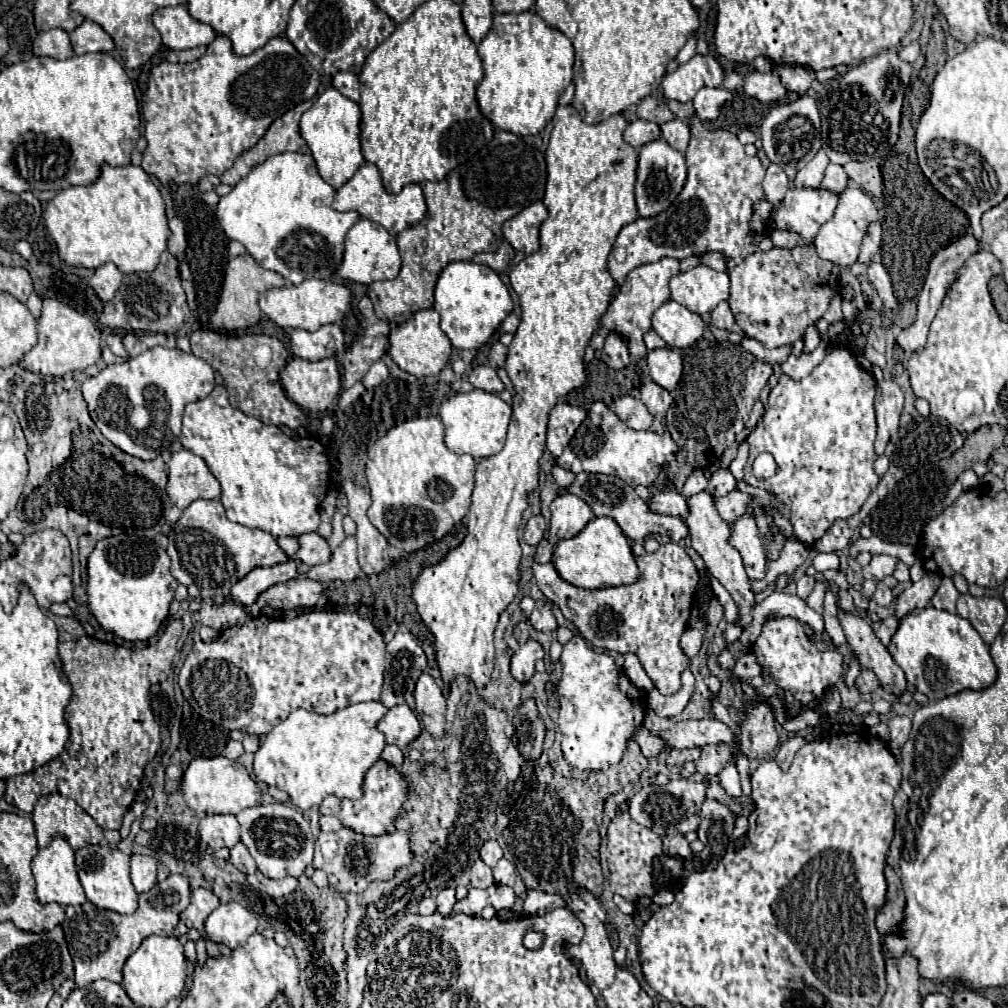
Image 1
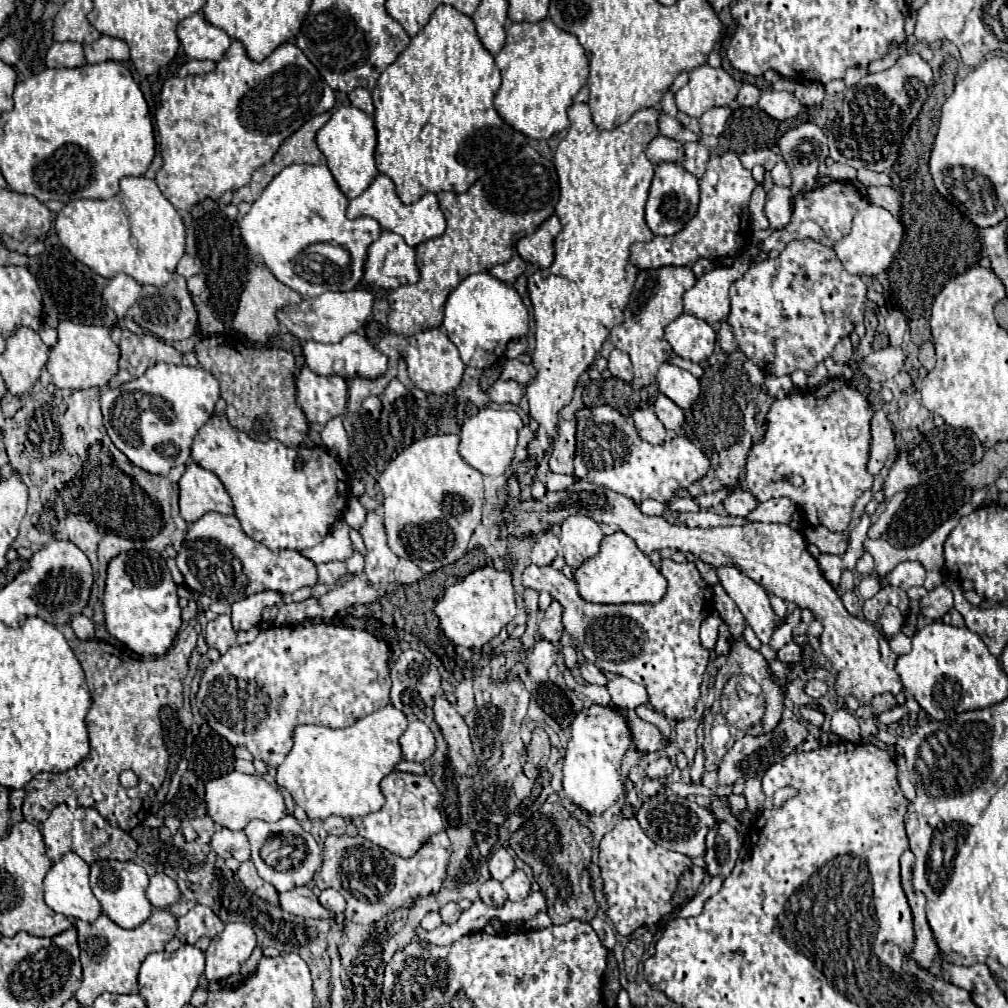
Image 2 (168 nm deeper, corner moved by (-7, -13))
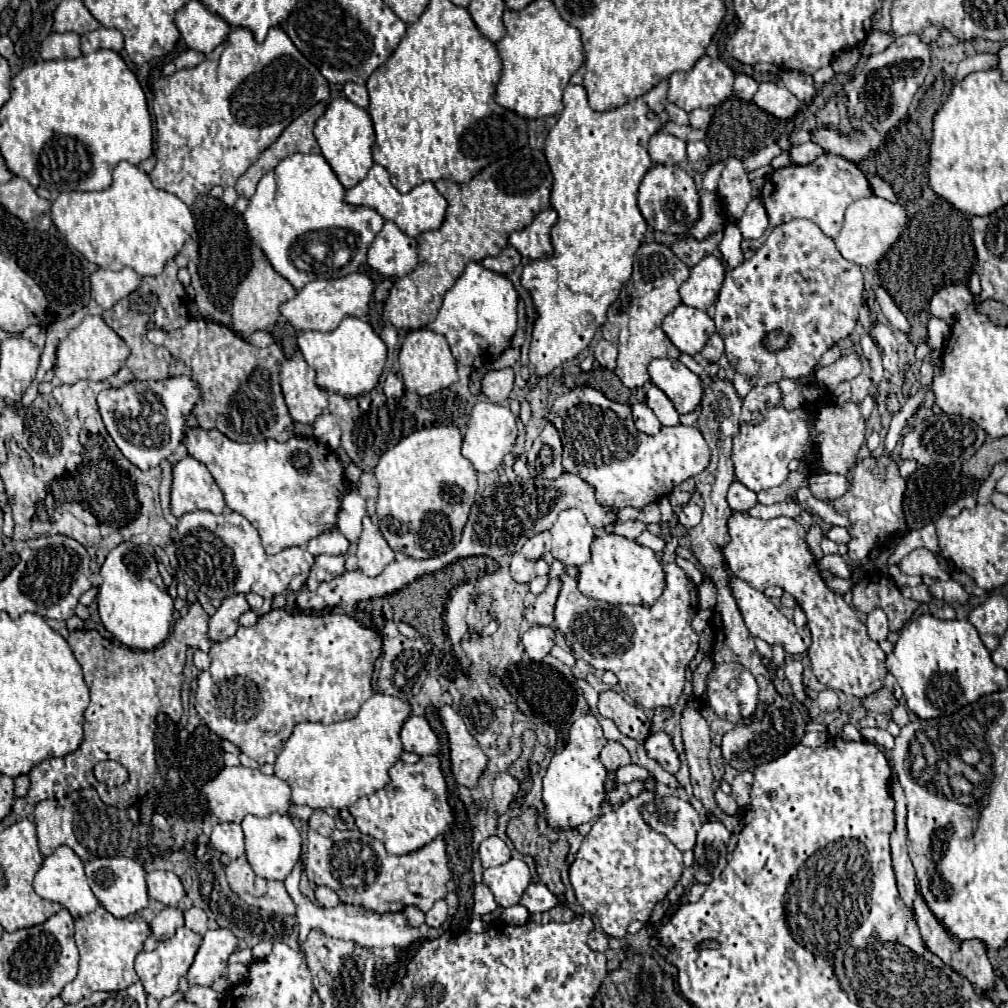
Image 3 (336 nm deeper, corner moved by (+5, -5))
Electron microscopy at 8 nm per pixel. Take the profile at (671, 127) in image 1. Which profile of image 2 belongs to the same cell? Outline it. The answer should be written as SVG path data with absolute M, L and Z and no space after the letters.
M686 143L684 145L684 169L690 171L694 177L702 177L706 171L706 163L710 159L710 151L702 143Z

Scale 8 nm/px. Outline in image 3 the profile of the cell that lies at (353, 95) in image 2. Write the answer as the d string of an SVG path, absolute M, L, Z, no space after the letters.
M346 83L344 85L344 95L358 107L366 109L368 107L368 91L366 85L358 85L358 83Z

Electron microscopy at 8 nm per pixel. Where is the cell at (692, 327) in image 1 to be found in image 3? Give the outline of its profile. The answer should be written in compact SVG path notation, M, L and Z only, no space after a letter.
M678 305L662 321L662 331L682 353L696 355L714 333L714 321L700 309Z

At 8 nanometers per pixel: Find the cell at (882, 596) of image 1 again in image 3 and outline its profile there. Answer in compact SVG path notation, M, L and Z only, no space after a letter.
M876 607L868 613L868 621L866 621L866 627L868 627L868 635L874 639L874 641L884 641L886 635L888 635L888 619L886 619L886 613L884 609Z

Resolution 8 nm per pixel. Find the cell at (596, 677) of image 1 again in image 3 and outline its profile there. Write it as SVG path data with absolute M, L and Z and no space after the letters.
M582 715L578 717L568 735L568 743L562 751L554 753L548 771L544 775L544 791L542 801L546 805L548 823L558 829L578 827L592 817L598 815L600 803L606 797L604 781L606 781L606 767L600 761L600 751L604 749L606 739L602 735L602 727L594 715Z

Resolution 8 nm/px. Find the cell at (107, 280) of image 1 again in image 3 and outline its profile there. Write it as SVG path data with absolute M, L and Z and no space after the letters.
M124 267L122 271L98 269L96 273L92 273L90 281L92 281L94 301L102 309L110 309L122 297L128 297L140 285L138 273L134 269L130 269L130 267Z

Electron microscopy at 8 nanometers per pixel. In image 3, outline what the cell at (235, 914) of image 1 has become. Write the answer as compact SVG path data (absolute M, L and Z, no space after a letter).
M218 927L214 931L206 931L194 963L188 969L190 985L210 987L218 977L222 977L228 965L228 957L234 953L236 945L238 939L230 929Z

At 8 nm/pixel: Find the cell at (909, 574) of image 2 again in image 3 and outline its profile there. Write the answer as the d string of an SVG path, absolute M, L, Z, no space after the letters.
M916 549L916 551L908 553L906 557L902 557L898 561L898 569L904 575L930 575L930 577L936 577L938 567L940 565L938 565L934 553L928 551L928 549Z

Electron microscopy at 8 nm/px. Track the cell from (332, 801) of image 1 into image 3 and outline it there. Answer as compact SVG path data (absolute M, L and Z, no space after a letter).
M316 809L316 811L312 813L308 825L310 825L310 829L316 829L316 831L318 831L320 835L324 835L324 837L328 837L328 835L334 831L334 819L332 819L330 815L326 815L324 811L320 811L320 809Z

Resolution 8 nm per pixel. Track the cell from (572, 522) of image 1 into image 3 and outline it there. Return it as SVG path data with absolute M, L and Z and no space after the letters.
M580 509L562 511L550 533L554 559L574 567L590 561L590 543L594 541L594 529L588 525Z

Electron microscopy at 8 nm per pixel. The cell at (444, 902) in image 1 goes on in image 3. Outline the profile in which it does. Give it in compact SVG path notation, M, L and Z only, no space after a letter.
M440 899L440 901L436 901L434 907L426 913L426 923L428 923L430 927L438 927L438 925L442 925L446 919L448 919L448 905L446 905L444 899Z

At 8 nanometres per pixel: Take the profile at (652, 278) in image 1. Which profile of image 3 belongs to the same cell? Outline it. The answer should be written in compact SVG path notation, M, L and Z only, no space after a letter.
M644 243L634 257L634 273L622 287L618 299L608 309L608 319L602 325L602 335L606 341L618 347L618 367L616 375L628 389L642 387L648 381L646 367L656 357L678 357L680 351L660 329L662 319L680 305L678 287L688 279L688 267L664 245Z

